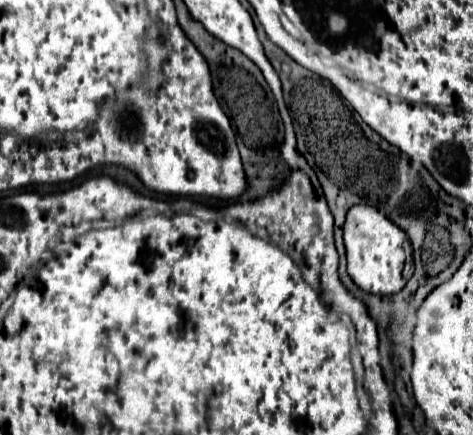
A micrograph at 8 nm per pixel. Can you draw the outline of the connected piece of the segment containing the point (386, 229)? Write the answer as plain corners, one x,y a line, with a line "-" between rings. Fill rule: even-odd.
353,206
347,212
347,220
343,226
343,238
347,248
347,272
353,282
369,294
377,296
393,296
405,286
405,262
409,254
409,236
387,220
373,206
-
407,248
407,252
405,252

